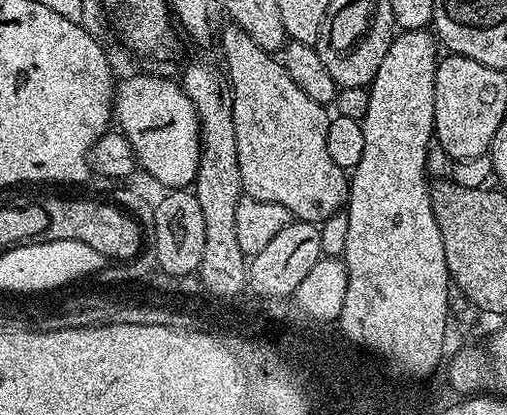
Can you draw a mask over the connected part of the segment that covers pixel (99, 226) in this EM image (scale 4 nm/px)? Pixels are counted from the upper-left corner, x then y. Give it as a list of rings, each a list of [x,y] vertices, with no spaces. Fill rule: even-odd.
[[[57,196],[42,201],[47,216],[47,230],[43,238],[47,241],[85,242],[93,250],[101,253],[104,259],[130,261],[143,248],[143,229],[140,224],[118,205],[83,198],[59,198]]]

